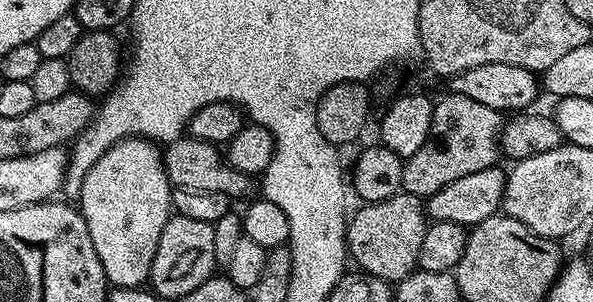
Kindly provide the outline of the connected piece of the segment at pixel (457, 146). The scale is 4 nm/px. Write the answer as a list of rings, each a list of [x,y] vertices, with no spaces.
[[[446,93],[446,98],[437,98],[433,104],[431,132],[423,140],[423,148],[415,156],[404,159],[402,191],[427,199],[439,188],[447,188],[451,180],[471,176],[471,172],[483,172],[483,168],[498,165],[499,139],[501,137],[503,114],[487,104],[471,100],[471,96]]]

